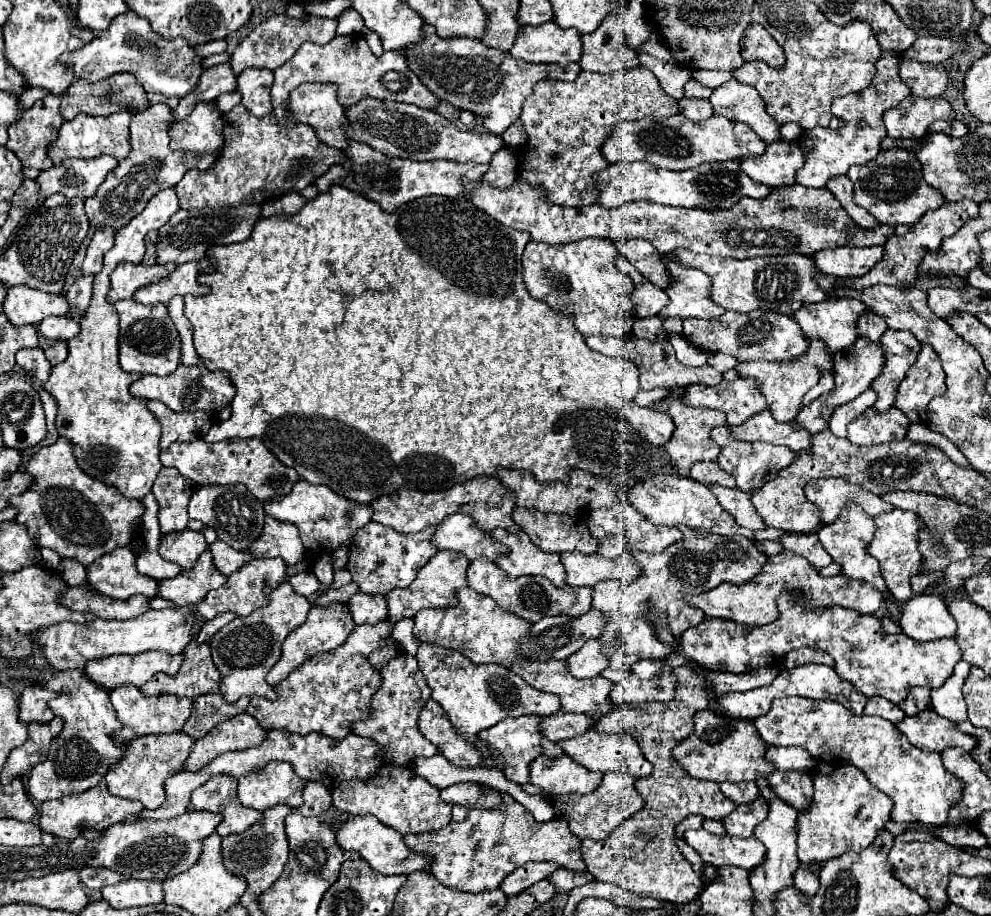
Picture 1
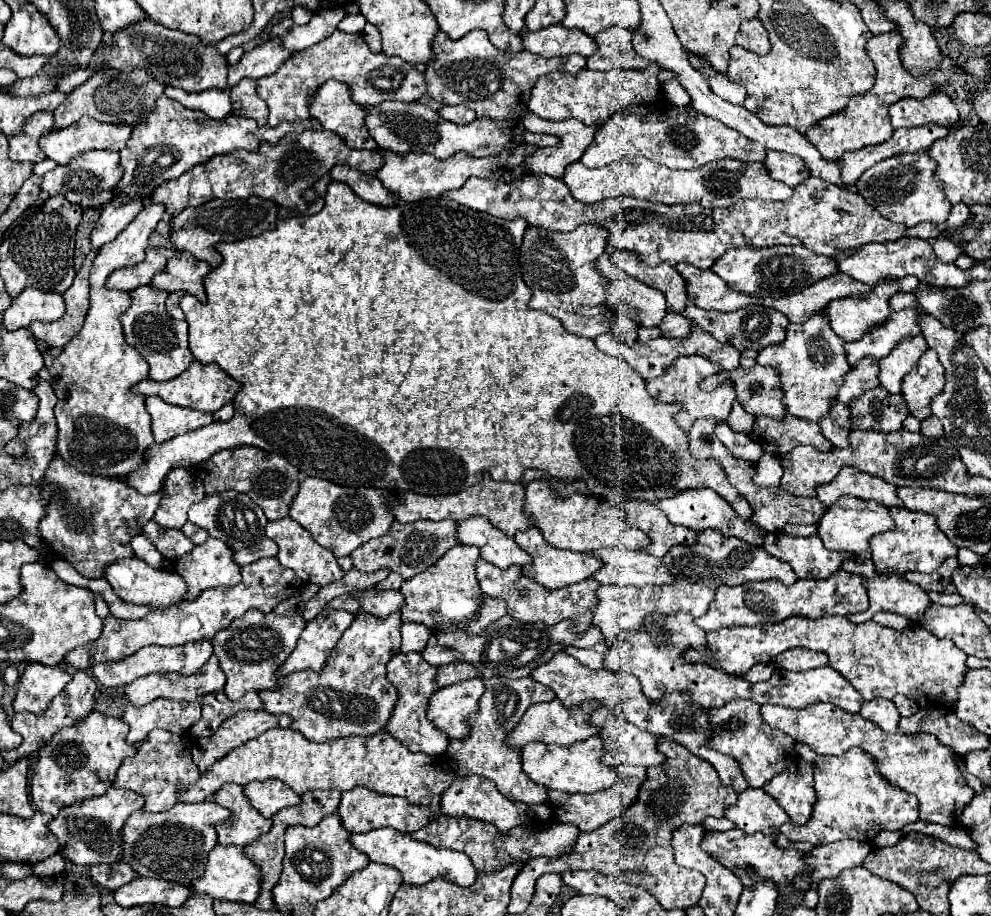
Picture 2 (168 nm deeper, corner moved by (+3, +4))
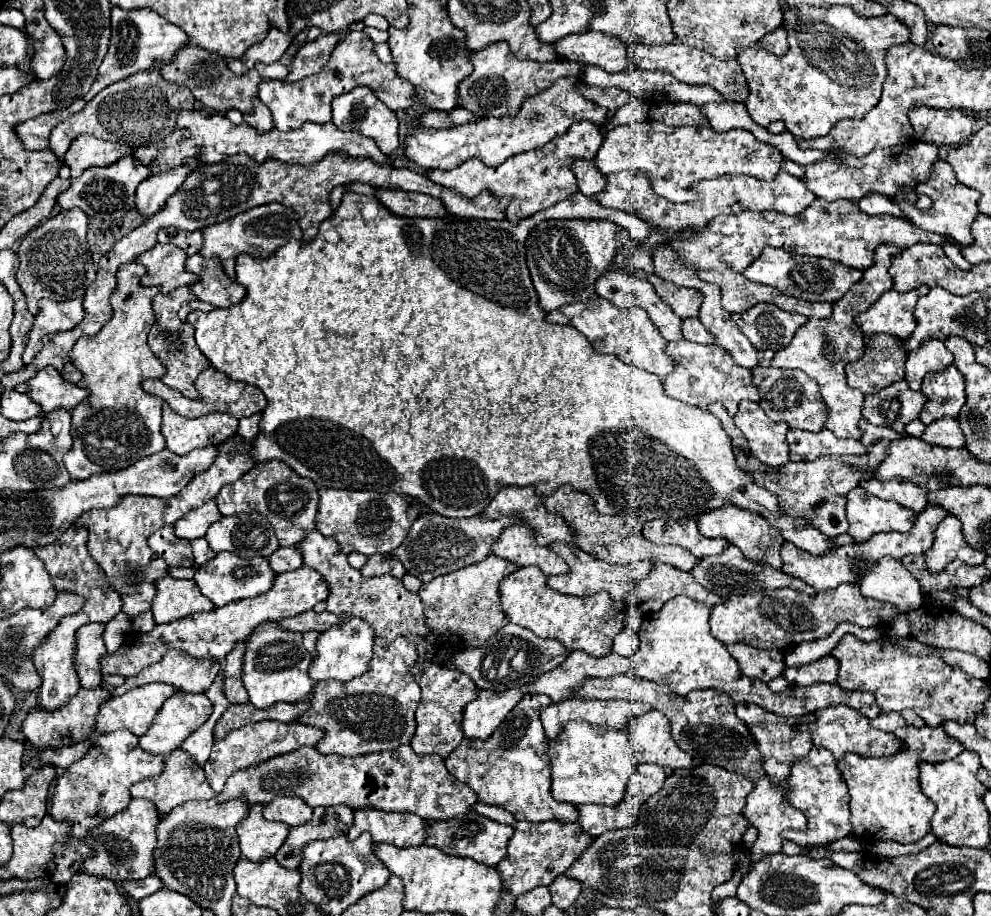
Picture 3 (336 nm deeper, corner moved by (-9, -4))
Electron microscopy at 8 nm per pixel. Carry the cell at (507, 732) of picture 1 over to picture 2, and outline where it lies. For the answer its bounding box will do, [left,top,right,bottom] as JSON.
[506,700,598,750]

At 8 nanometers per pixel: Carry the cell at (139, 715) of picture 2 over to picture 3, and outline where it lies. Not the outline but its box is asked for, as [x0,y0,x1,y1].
[140,692,212,754]

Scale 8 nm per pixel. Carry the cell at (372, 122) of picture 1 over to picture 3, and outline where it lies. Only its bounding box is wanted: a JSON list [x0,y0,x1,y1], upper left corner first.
[406,78,610,170]

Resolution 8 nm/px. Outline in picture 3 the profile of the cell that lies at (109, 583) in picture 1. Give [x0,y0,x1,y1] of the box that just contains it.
[152,576,216,624]

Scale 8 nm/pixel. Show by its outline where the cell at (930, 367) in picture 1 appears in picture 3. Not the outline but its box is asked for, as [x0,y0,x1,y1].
[920,366,966,424]

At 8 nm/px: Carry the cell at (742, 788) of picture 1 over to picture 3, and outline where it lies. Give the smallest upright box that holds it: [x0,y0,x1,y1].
[576,674,764,780]

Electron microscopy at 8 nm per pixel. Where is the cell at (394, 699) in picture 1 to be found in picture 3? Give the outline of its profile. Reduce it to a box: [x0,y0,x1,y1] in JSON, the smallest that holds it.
[412,662,478,758]

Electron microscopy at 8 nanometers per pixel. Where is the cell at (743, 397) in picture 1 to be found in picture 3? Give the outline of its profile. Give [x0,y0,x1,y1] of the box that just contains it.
[754,366,828,432]

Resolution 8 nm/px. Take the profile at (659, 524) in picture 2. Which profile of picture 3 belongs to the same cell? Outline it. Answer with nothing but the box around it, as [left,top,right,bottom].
[644,518,730,558]

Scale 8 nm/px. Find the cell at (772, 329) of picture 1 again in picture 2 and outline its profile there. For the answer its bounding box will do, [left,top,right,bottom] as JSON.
[682,304,788,352]

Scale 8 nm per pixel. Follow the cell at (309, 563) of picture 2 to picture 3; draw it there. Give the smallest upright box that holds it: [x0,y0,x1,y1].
[298,530,456,666]

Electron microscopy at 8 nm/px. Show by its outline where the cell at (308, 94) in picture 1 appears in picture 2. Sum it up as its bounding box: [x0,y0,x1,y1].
[308,80,378,150]

